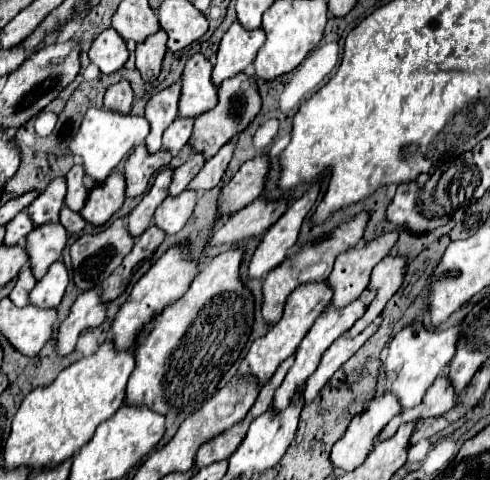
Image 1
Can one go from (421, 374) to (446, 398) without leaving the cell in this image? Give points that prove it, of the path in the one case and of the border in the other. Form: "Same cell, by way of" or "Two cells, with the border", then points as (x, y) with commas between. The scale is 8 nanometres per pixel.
Two cells, with the border (401, 410), (412, 409), (418, 406), (424, 399), (426, 392), (430, 389), (430, 386), (434, 383), (434, 380), (439, 375), (446, 374)

